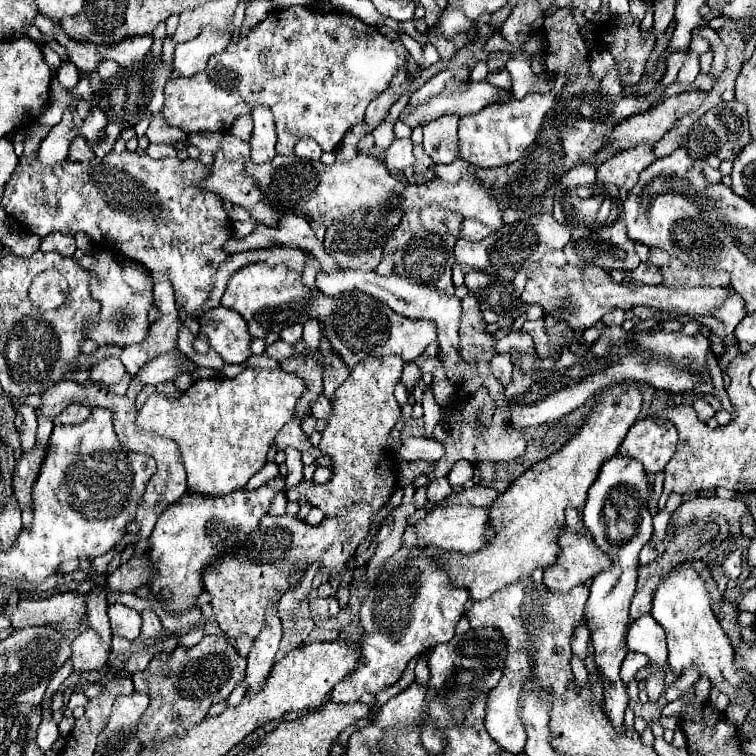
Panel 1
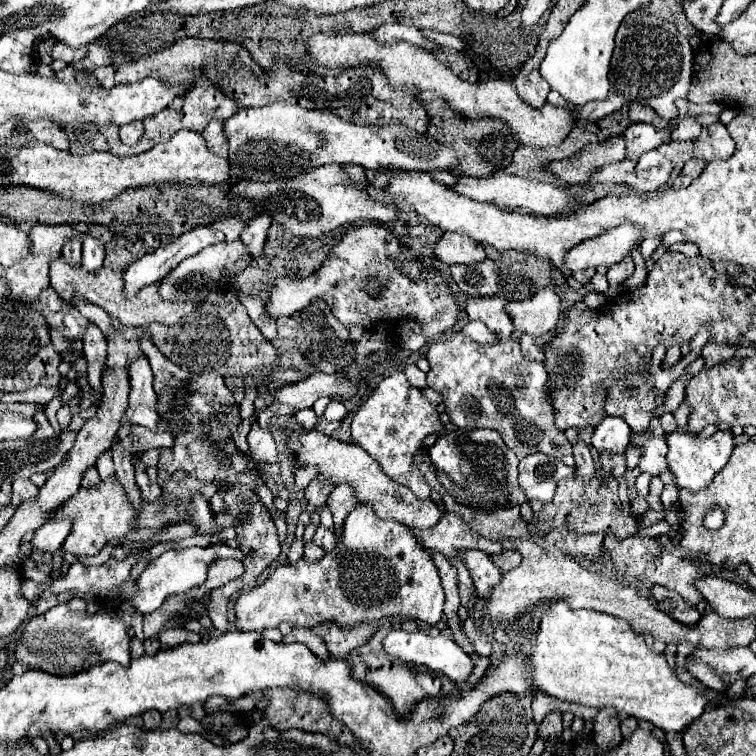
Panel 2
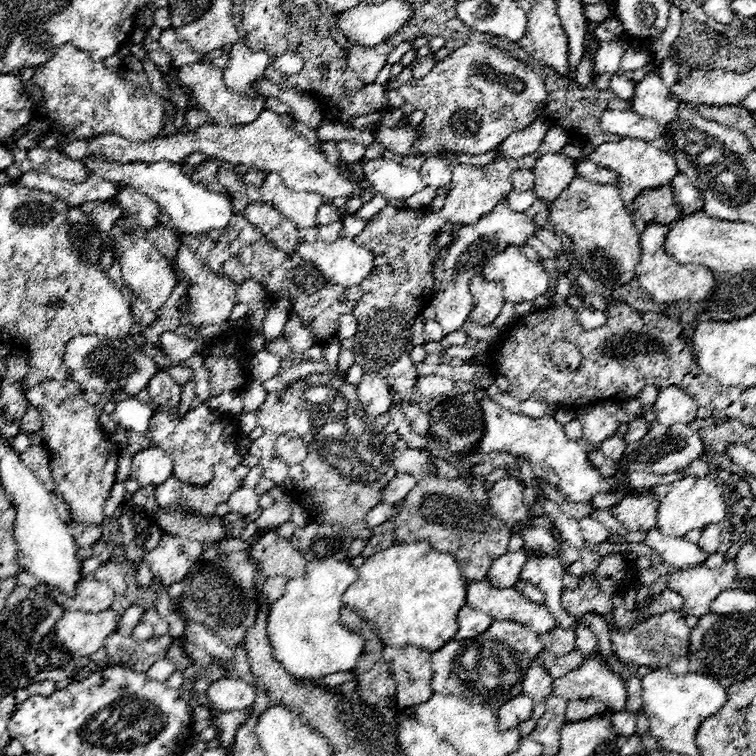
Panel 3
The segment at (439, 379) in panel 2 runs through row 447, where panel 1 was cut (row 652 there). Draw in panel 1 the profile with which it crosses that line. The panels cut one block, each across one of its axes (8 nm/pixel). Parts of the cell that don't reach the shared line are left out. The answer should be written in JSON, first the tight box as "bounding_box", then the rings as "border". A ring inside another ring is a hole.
{"bounding_box":[466,576,588,755],"border":[[[530,576],[522,578],[502,590],[494,592],[494,596],[474,602],[472,609],[466,614],[471,628],[488,628],[494,626],[508,644],[508,658],[502,672],[500,684],[490,690],[486,700],[486,718],[484,726],[488,734],[506,750],[516,755],[524,750],[527,740],[525,728],[520,720],[520,698],[524,692],[526,680],[534,678],[538,688],[558,686],[562,692],[564,686],[572,678],[570,670],[570,636],[574,628],[586,622],[584,604],[588,600],[588,586],[576,586],[570,592],[550,592],[544,584],[536,584]],[[506,608],[508,620],[506,620]],[[516,608],[516,610],[514,610]]]}

